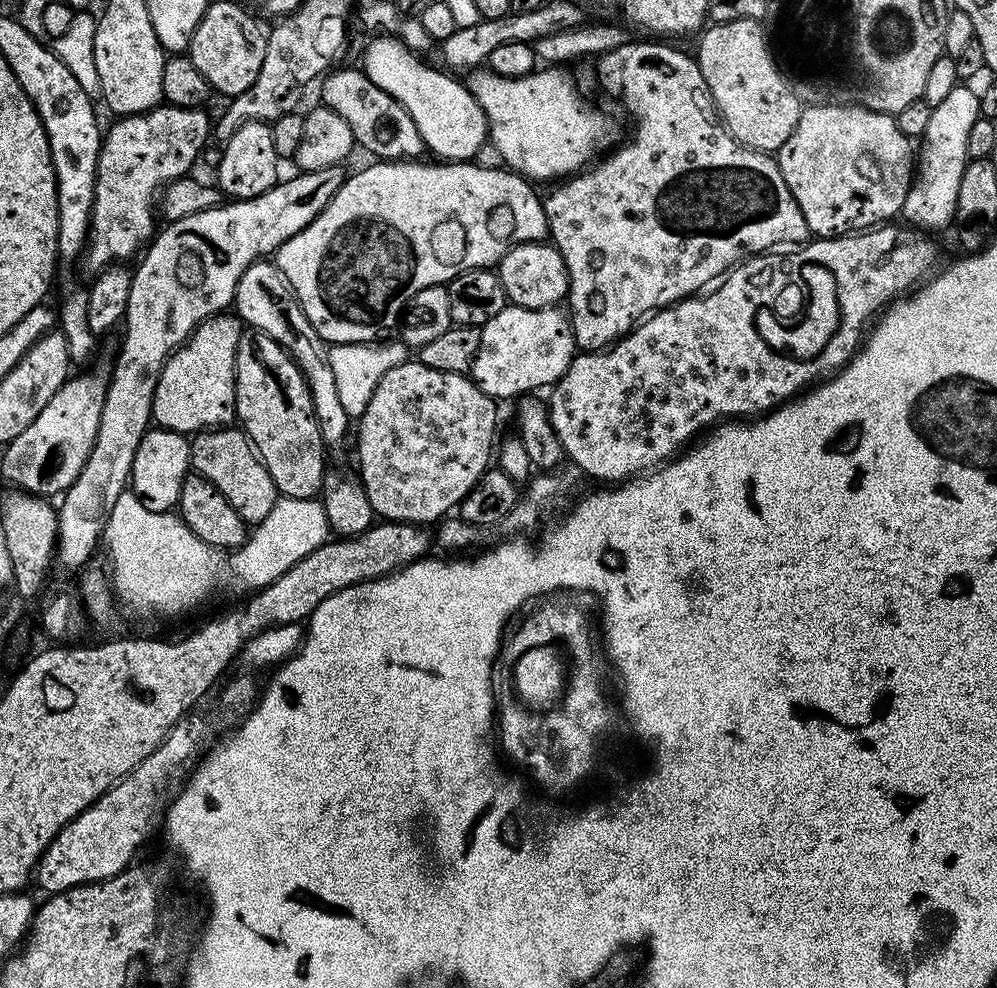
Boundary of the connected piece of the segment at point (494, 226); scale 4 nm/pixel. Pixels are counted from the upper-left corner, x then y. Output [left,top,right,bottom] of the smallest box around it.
[274,159,548,345]

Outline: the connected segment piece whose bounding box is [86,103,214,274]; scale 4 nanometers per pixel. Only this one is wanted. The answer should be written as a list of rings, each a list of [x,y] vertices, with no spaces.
[[[165,103],[136,116],[121,116],[109,132],[107,129],[103,133],[92,230],[86,249],[86,261],[93,273],[99,274],[117,262],[128,262],[124,260],[135,257],[153,239],[158,228],[158,197],[162,190],[193,171],[192,163],[201,159],[208,135],[213,135],[214,120],[206,113],[204,108],[179,108]]]

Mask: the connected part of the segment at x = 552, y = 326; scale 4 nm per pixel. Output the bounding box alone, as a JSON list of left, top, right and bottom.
[470,306,578,402]

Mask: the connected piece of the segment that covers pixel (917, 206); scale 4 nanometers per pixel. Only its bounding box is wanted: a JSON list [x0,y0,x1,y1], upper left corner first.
[901,88,980,232]

